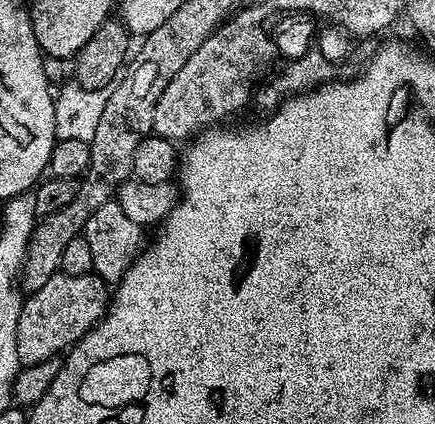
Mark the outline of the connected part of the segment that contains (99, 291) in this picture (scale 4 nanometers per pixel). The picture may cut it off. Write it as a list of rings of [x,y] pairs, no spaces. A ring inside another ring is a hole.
[[[59,272],[49,278],[41,290],[30,293],[23,300],[23,309],[17,318],[17,358],[20,365],[53,360],[74,348],[75,343],[103,319],[108,303],[108,285],[97,275],[70,276]]]

